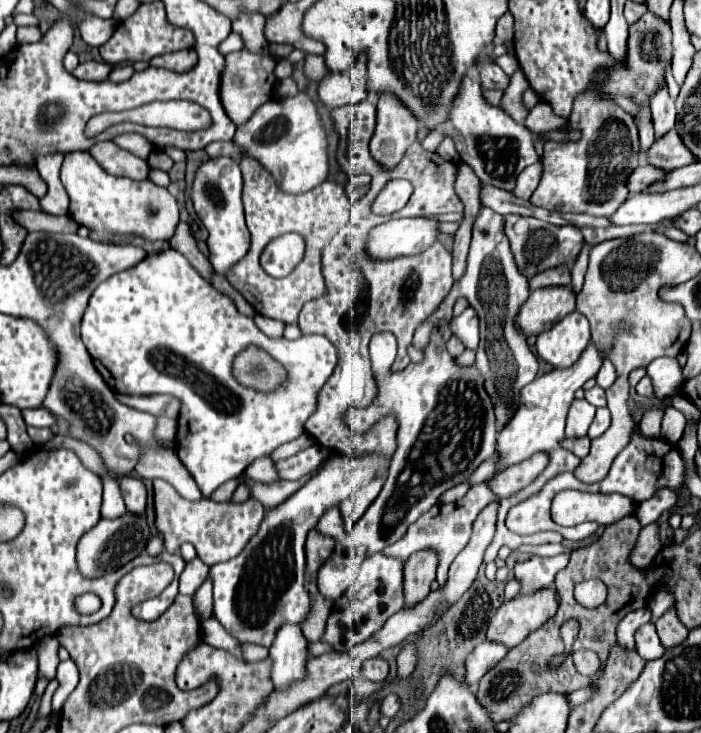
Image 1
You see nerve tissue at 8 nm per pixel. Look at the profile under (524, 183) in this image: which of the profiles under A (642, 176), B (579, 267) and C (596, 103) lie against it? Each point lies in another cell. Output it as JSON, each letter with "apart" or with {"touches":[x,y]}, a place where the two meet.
{"A":"apart","B":"apart","C":{"touches":[538,182]}}

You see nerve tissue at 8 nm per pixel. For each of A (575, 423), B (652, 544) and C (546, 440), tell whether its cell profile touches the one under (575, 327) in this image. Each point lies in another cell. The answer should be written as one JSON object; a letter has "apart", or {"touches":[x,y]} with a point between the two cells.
{"A":"apart","B":"apart","C":{"touches":[576,360]}}

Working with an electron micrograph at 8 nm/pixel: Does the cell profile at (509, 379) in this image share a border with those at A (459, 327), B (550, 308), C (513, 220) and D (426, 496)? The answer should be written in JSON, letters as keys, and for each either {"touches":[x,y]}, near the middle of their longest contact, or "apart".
{"A":{"touches":[479,325]},"B":{"touches":[519,313]},"C":{"touches":[511,251]},"D":{"touches":[488,395]}}

